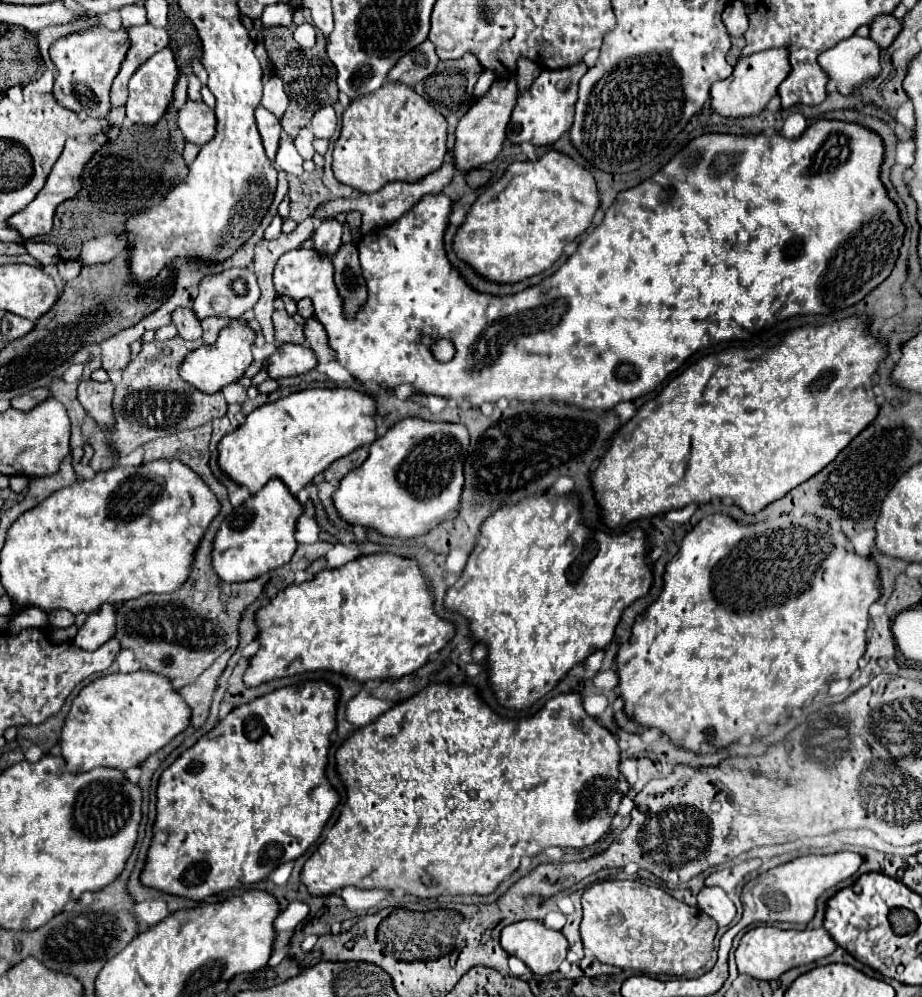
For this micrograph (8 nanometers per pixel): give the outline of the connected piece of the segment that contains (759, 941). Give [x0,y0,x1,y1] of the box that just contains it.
[734,925,838,981]

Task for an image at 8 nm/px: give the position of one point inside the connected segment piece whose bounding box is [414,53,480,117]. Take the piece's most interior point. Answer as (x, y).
(450, 89)

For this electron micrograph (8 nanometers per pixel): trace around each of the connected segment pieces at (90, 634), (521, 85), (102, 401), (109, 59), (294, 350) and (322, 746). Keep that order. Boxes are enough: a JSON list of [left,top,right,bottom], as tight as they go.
[[72,605,114,651],[516,59,540,93],[78,379,114,429],[50,25,130,117],[266,343,318,379],[140,681,338,901]]

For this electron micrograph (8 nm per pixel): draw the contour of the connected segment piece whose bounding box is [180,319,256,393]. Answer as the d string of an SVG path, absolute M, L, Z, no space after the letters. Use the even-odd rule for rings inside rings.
M230 319L230 323L220 331L218 341L214 345L202 345L186 357L186 361L180 365L182 379L192 383L194 387L198 387L204 393L220 391L228 383L238 381L244 375L244 371L250 367L250 363L252 363L250 347L252 347L254 339L256 339L256 333L248 327L246 321Z

